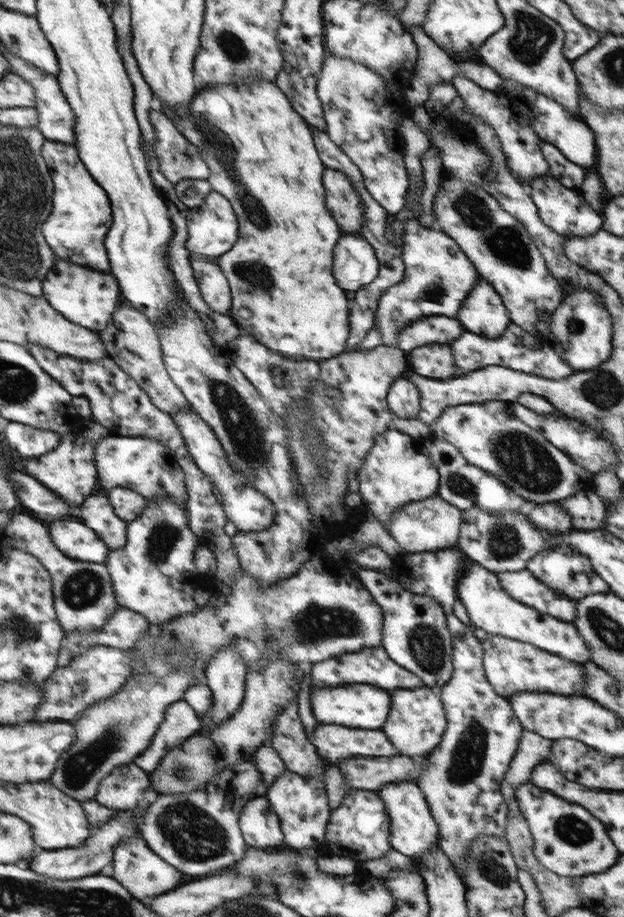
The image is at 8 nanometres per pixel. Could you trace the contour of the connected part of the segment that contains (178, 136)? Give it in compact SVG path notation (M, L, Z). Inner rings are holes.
M153 106L149 120L155 130L154 149L165 178L176 186L182 180L209 179L212 176L209 161L200 153L200 148L176 128L164 110Z

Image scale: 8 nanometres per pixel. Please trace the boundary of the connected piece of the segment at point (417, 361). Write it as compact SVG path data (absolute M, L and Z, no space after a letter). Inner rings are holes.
M438 343L424 345L408 352L408 368L420 376L430 377L436 380L451 379L454 376L460 375L460 372L456 374L456 368L454 368L452 350L448 346Z

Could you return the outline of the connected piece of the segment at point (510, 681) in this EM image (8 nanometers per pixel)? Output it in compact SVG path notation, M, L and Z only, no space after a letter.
M487 635L485 640L485 669L486 676L489 676L490 684L503 697L510 698L517 692L550 692L561 693L562 695L582 695L581 690L585 687L585 668L583 663L566 660L537 645L528 644L526 641L511 639L500 635Z

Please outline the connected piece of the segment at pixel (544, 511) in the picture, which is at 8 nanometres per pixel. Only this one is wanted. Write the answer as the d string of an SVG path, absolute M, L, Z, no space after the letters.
M558 501L537 504L528 511L528 516L537 527L551 532L553 537L569 531L574 526L573 518Z

